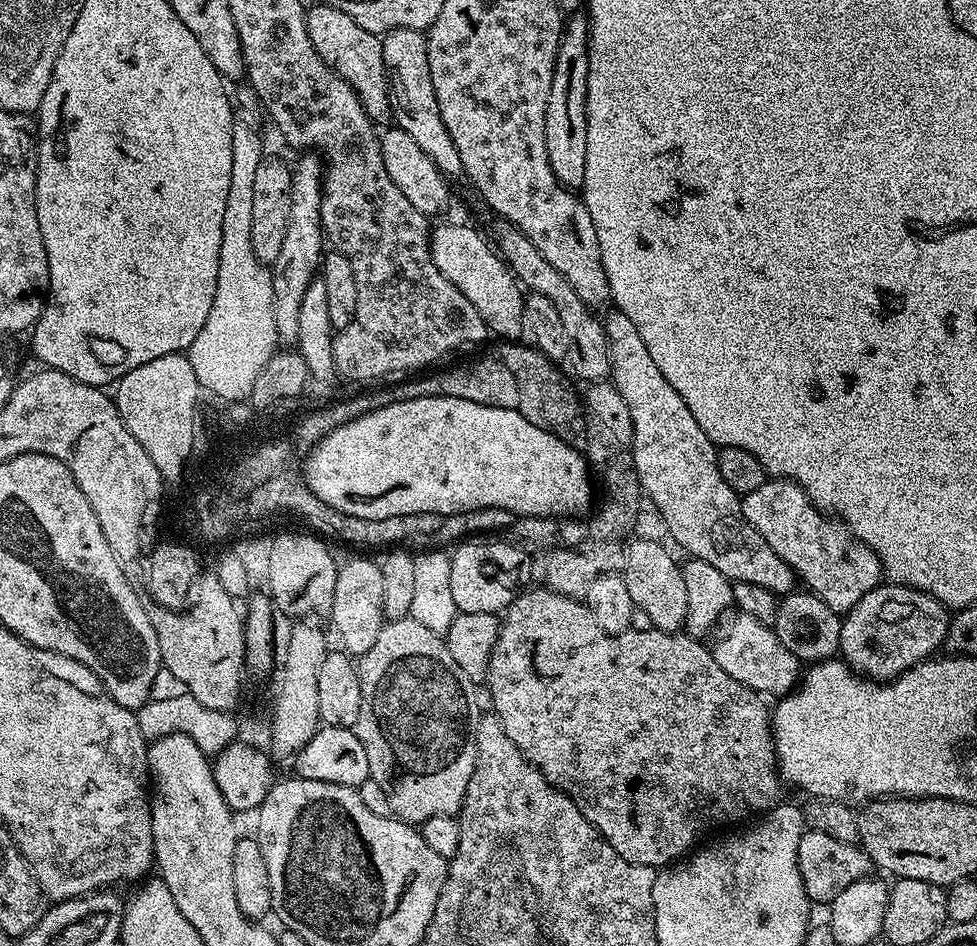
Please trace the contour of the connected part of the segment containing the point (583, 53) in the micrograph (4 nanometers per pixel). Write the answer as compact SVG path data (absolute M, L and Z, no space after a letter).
M572 14L567 17L564 25L564 35L560 37L558 54L554 62L554 78L550 82L550 98L546 102L546 158L550 158L550 170L554 170L554 178L564 188L573 190L583 189L584 179L586 178L586 126L588 125L588 111L586 102L588 101L588 78L590 76L590 58L588 57L588 17L584 14Z

